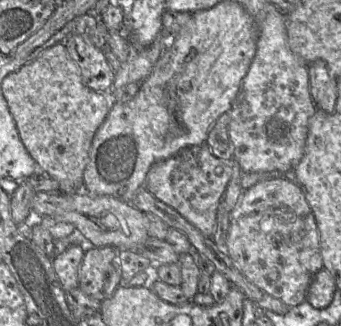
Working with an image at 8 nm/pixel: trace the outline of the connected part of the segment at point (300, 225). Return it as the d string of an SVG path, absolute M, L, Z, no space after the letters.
M272 176L244 191L231 212L226 252L254 285L289 307L306 300L307 291L315 275L323 269L320 238L314 213L302 188L291 176Z

